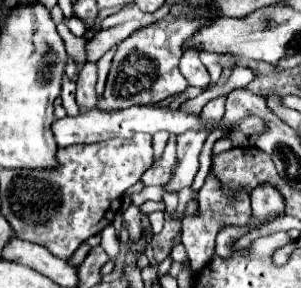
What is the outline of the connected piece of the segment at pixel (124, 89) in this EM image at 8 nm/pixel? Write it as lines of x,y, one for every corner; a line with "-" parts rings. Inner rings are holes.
166,18
166,20
156,22
152,26
140,28
130,38
122,40
118,44
116,56
112,60
112,68
110,68
110,74
108,74
108,80
106,80
106,90
100,96
96,108
98,110
124,110
124,108
130,108
130,106
136,106
136,104
140,104
140,106
142,104
156,104
156,102
162,102
170,96
176,96
176,94
184,92
188,88
188,82
178,70
178,62
182,58
182,42
186,42
200,26
208,26
208,24
212,24
212,20
208,20
208,22
188,22
188,18
186,20

